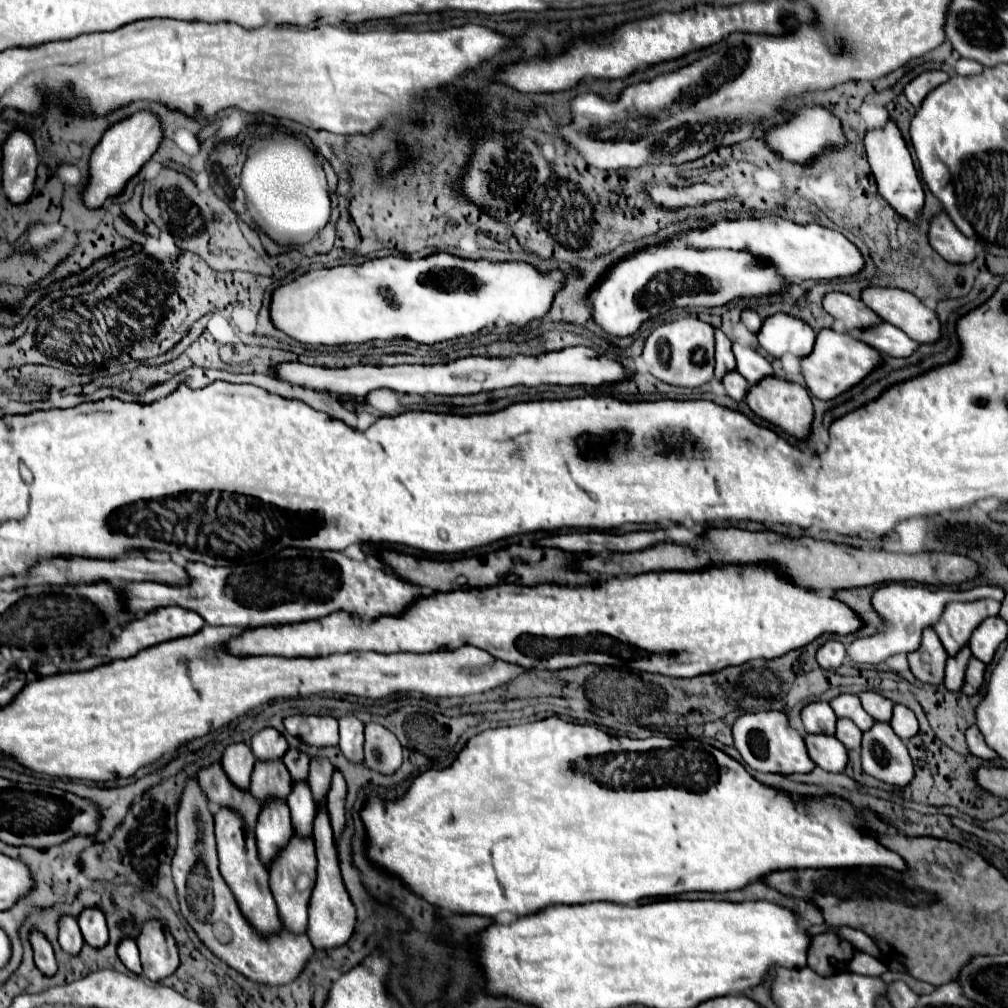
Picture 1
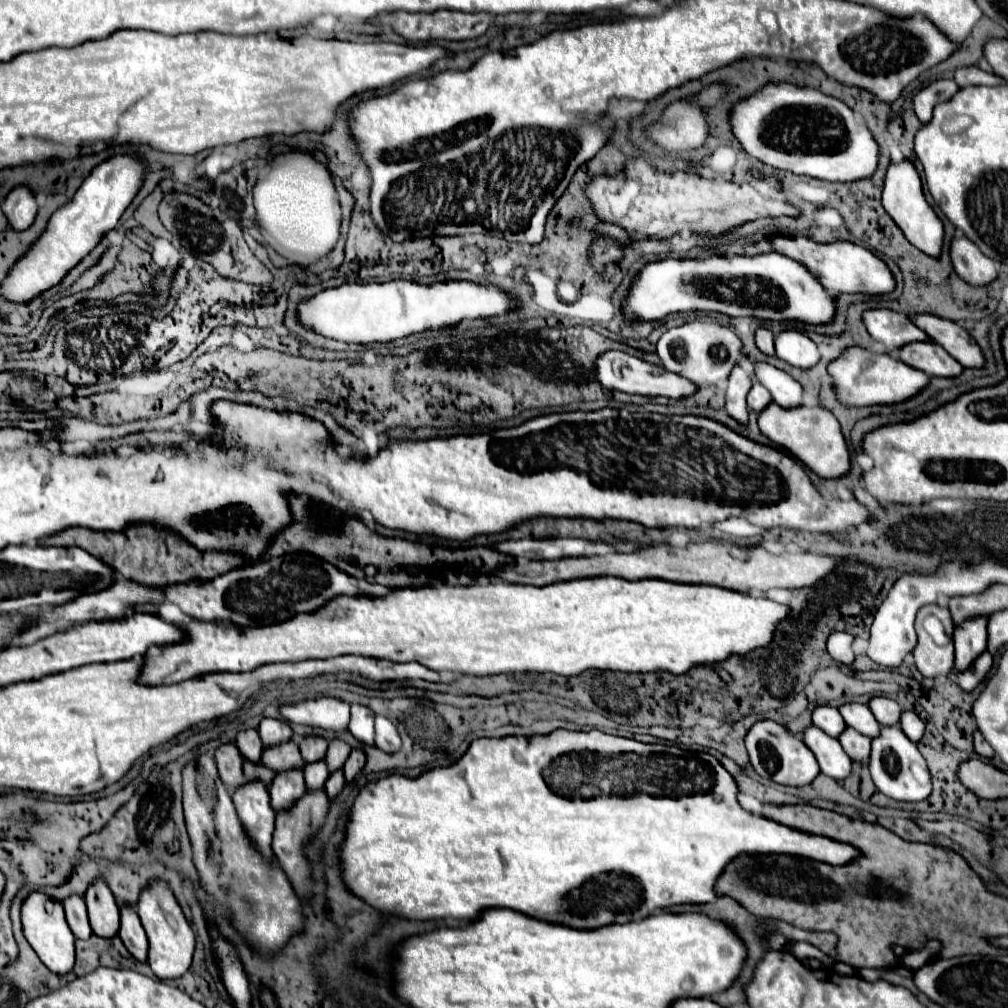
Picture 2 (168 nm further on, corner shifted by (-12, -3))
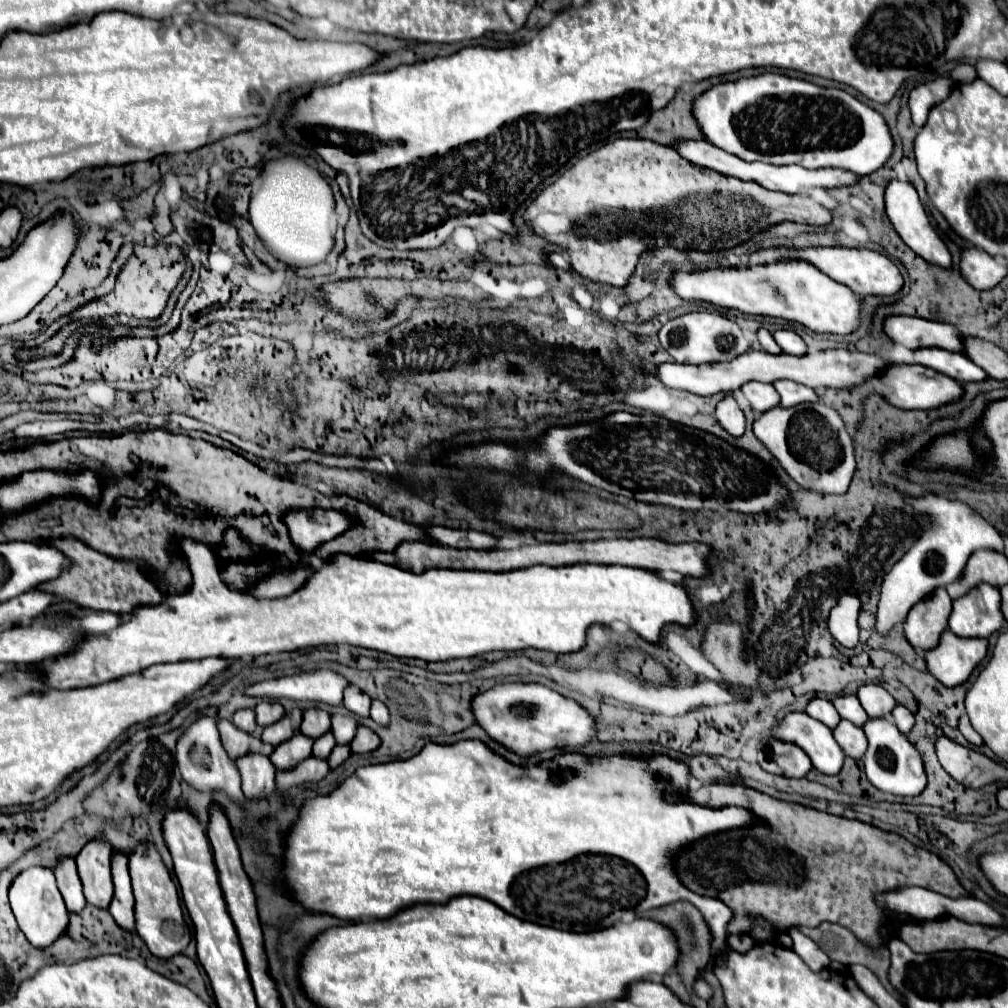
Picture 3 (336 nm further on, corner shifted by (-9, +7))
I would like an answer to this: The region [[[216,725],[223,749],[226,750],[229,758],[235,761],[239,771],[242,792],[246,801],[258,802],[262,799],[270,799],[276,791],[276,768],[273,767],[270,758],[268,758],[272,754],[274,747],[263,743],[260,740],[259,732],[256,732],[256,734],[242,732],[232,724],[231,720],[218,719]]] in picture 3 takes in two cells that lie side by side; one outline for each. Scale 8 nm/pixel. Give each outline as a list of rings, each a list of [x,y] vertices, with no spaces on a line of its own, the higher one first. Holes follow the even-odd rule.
[[[218,719],[216,722],[223,749],[231,760],[237,761],[247,754],[264,754],[269,757],[274,747],[260,740],[259,732],[248,734],[232,724],[231,720]]]
[[[247,754],[235,761],[241,777],[246,801],[258,802],[270,799],[276,791],[276,768],[264,754]]]

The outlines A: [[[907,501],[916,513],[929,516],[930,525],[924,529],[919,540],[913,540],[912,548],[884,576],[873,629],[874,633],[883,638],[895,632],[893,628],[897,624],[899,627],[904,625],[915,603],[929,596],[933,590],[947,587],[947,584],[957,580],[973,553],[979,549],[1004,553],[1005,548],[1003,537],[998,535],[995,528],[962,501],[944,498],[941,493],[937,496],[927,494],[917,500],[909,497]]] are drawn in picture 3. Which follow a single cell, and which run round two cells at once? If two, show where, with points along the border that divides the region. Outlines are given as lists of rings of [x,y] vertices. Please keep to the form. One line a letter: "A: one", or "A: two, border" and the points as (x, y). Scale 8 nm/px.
A: one

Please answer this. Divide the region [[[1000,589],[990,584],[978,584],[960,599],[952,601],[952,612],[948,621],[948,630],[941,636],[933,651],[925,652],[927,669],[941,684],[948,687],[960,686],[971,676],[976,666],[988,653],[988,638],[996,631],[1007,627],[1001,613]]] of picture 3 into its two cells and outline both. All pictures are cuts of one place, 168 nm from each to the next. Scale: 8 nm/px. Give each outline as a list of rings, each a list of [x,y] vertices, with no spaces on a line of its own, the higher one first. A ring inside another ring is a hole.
[[[978,584],[965,596],[952,601],[948,629],[955,636],[988,639],[994,632],[1007,627],[1000,605],[1000,589]]]
[[[948,629],[938,646],[924,653],[928,672],[944,686],[960,686],[986,658],[987,647],[985,638],[963,638]]]

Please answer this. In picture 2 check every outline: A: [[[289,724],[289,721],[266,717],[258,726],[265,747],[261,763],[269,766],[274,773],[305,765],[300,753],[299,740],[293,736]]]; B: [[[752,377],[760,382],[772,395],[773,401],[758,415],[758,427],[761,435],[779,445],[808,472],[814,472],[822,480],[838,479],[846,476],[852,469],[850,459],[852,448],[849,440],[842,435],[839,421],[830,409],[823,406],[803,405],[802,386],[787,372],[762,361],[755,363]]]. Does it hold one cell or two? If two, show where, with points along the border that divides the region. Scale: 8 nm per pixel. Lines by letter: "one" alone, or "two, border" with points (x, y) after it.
A: two, border (293, 737), (287, 741), (265, 747)
B: two, border (772, 401), (786, 409), (802, 405)

